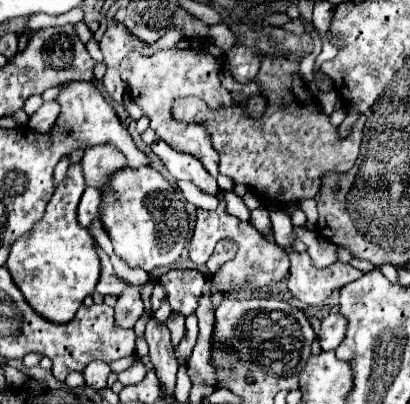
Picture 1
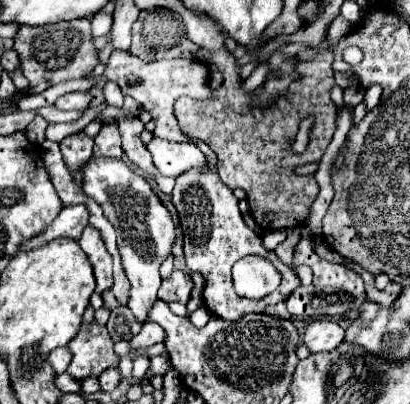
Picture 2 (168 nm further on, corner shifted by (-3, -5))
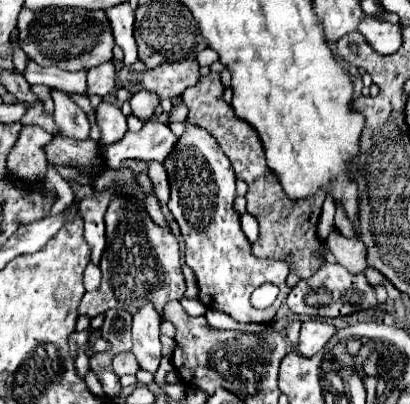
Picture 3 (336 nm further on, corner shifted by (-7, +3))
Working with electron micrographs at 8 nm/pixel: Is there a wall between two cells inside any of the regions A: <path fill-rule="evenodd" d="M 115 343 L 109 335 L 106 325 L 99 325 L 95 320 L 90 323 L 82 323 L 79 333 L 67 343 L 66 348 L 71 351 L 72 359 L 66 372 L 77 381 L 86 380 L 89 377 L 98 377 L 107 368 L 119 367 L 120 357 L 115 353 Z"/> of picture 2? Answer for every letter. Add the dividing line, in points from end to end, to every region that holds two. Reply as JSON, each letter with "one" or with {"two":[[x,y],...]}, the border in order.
{"A":"one"}

